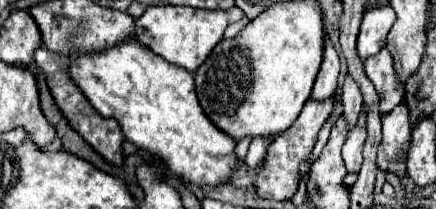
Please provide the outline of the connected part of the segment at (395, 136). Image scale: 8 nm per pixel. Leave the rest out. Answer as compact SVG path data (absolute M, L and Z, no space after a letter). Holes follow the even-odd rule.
M401 103L397 105L389 115L383 119L383 141L379 145L377 153L377 165L379 169L387 173L395 173L397 177L405 177L405 159L409 139L411 139L411 123L409 123L409 111ZM401 157L401 159L397 159Z

